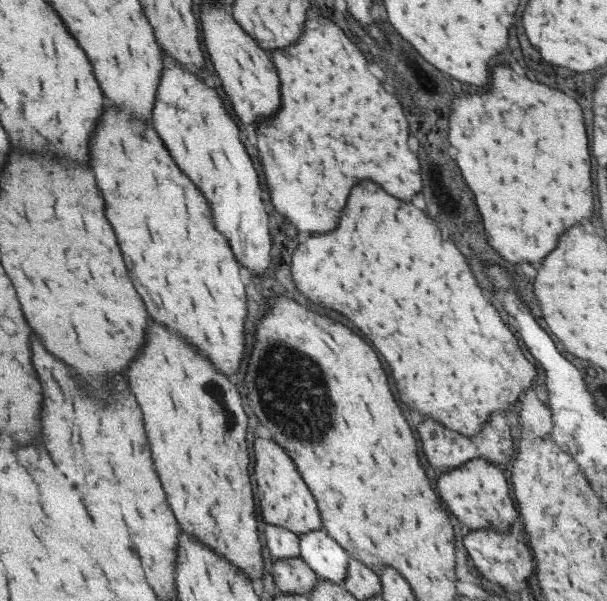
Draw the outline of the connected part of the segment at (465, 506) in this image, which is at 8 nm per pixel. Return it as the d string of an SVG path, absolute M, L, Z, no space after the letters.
M479 456L456 466L450 473L444 473L438 479L438 493L446 507L469 531L483 528L506 531L518 519L519 513L510 498L510 489L504 473L503 467L489 463L488 459Z

